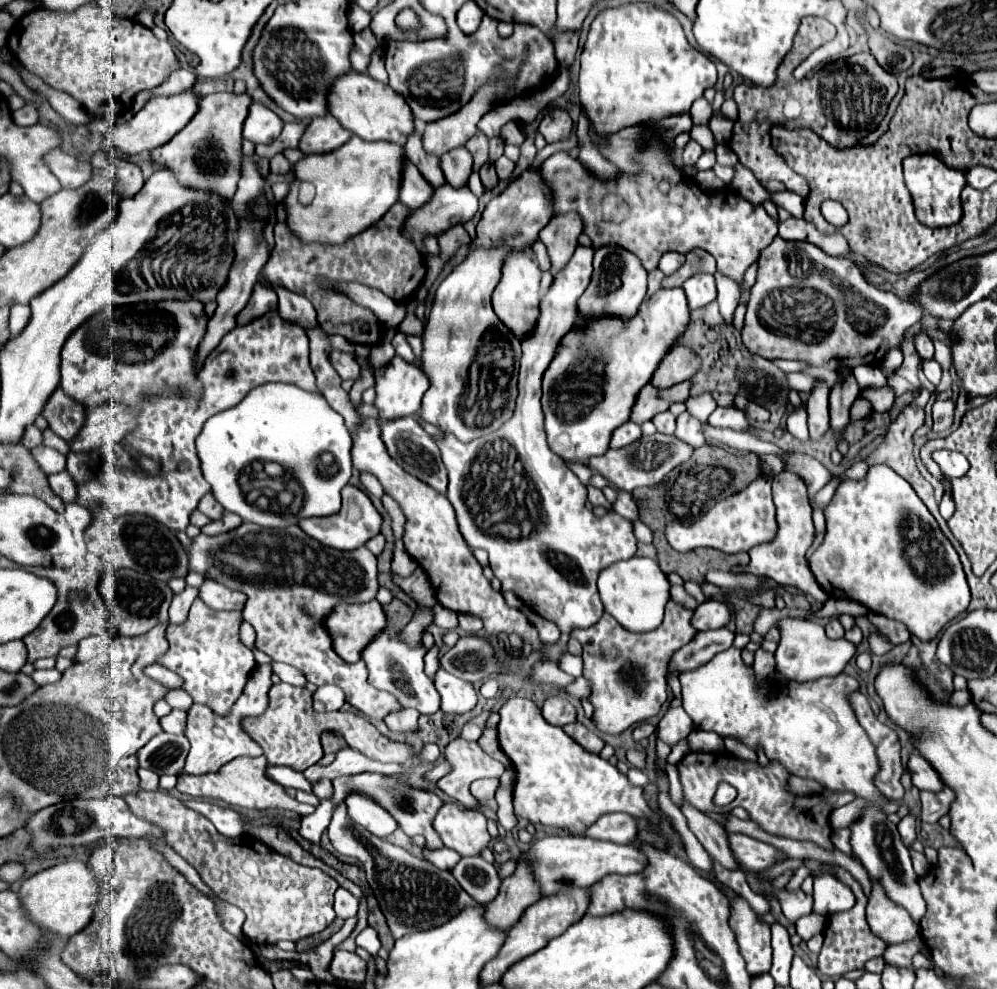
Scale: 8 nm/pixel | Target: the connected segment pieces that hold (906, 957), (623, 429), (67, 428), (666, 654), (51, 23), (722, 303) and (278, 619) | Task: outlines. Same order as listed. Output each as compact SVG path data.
M919 936L913 942L907 942L907 944L901 944L901 946L889 946L883 952L883 960L889 966L895 966L895 968L913 968L911 958L919 950L919 946L921 946L921 938Z
M625 422L623 426L619 426L613 436L611 436L611 448L623 448L629 446L631 442L635 442L637 438L641 438L641 426L635 422Z
M57 388L43 406L41 416L49 422L49 428L63 440L73 438L85 422L85 408L71 398L65 398L63 390Z
M669 598L665 606L665 620L657 630L643 634L629 632L611 614L603 614L591 628L573 630L573 638L583 644L583 676L593 684L589 698L595 708L593 724L599 732L619 736L633 722L643 722L661 710L667 700L667 662L675 650L697 634L691 626L691 618L693 610Z
M87 2L73 12L55 12L55 10L39 8L25 14L11 28L7 38L7 48L9 52L15 54L15 58L21 62L23 68L39 76L47 86L67 92L95 116L117 114L119 110L123 110L133 102L137 92L159 86L173 70L181 68L167 40L165 42L157 40L153 32L143 24L133 22L129 18L121 18L101 8L97 2Z
M715 274L717 280L717 302L719 302L719 310L721 316L725 318L725 322L733 322L733 312L737 308L737 298L739 298L739 290L735 282L729 282L729 278L721 278L721 274Z
M243 522L239 528L225 534L195 536L187 548L187 556L189 570L247 594L243 620L257 632L255 646L275 662L299 668L307 676L307 682L315 686L339 686L347 702L365 716L383 720L385 714L399 708L393 694L369 682L369 670L363 660L347 664L333 650L333 640L325 628L325 618L337 604L363 604L377 596L377 558L365 546L343 552L319 544L295 524L289 528L273 528L271 534L271 528Z

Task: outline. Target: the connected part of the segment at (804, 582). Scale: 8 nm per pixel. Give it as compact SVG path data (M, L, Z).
M781 472L773 478L773 502L777 508L777 538L765 546L757 546L753 550L749 550L751 562L747 568L741 570L733 570L733 572L749 572L749 574L763 574L769 576L771 580L775 580L777 584L785 584L785 586L795 586L799 590L803 590L805 594L813 596L817 602L825 602L827 594L825 590L817 584L809 562L805 558L807 548L813 542L813 520L811 520L811 504L809 504L809 496L807 496L807 486L805 482L793 474L793 472Z

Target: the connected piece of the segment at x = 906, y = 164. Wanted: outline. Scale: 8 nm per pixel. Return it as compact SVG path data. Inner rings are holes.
M913 154L903 160L903 174L907 190L913 196L915 216L921 224L929 228L951 226L961 220L961 200L959 194L965 188L965 174L945 166L935 154Z

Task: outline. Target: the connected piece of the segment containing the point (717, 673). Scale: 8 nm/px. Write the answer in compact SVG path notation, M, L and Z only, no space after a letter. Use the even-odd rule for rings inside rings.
M729 648L725 652L719 652L713 660L697 668L695 672L685 672L679 676L681 688L683 688L683 710L691 716L697 728L701 730L713 730L719 736L737 736L751 748L757 748L757 744L763 746L769 760L779 760L791 774L801 778L811 778L829 790L851 790L857 798L871 800L875 804L883 804L883 794L871 784L873 774L879 770L875 748L865 734L865 730L859 726L849 702L847 694L857 690L859 684L855 678L847 674L839 674L833 678L819 678L811 682L789 682L787 688L773 686L769 680L761 684L761 690L755 688L755 676L753 668L745 666L741 660L741 652L737 648Z

